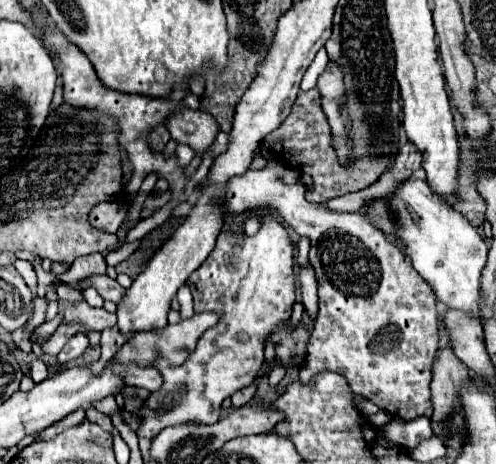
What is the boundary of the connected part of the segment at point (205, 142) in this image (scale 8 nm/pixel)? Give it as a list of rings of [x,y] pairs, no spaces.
[[[179,106],[175,116],[167,120],[167,128],[173,140],[177,140],[179,144],[187,144],[195,154],[207,152],[219,134],[219,126],[215,126],[211,114],[189,110],[185,106]]]

